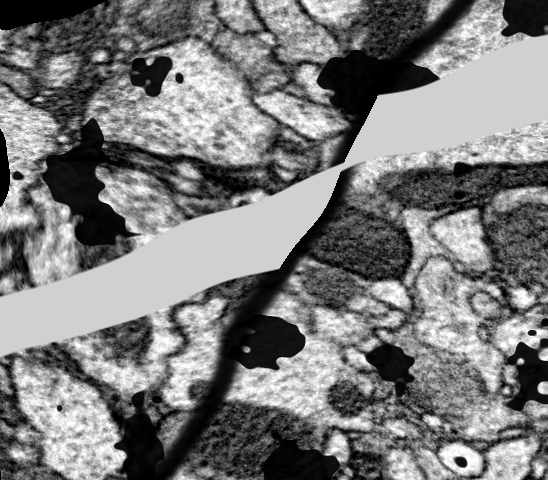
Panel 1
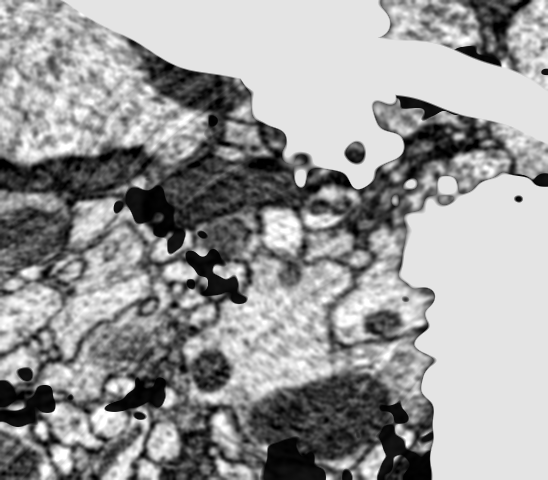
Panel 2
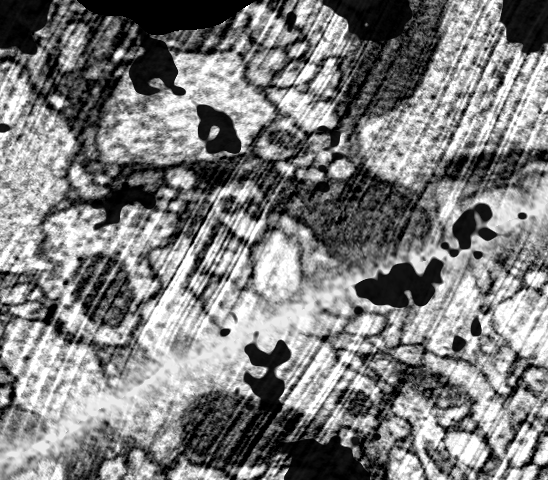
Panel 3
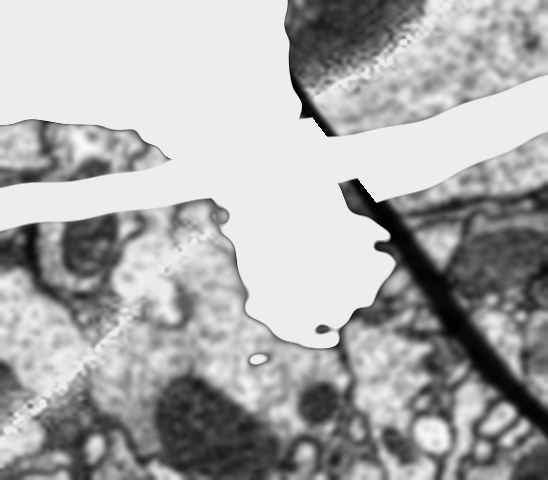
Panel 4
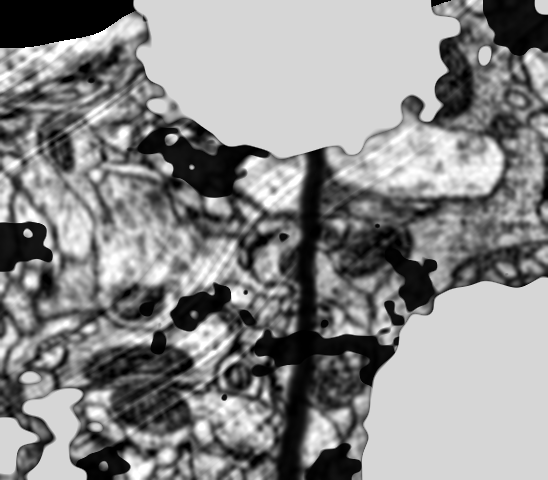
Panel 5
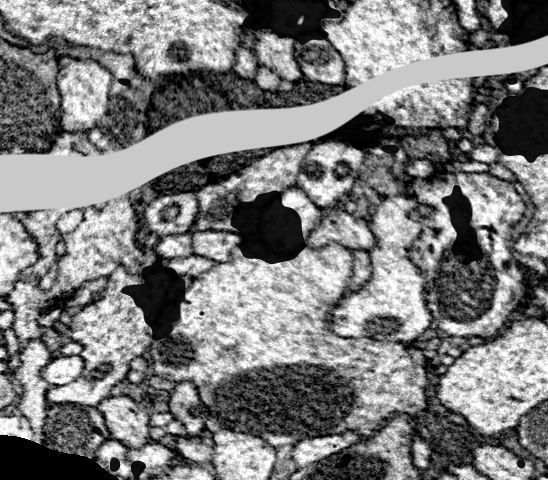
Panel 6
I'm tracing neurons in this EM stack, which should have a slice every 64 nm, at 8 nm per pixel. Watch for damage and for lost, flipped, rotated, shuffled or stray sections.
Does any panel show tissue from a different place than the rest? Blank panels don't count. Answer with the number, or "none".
5

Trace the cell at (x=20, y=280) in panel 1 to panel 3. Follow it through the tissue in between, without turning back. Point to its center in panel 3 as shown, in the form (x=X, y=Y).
(x=16, y=295)

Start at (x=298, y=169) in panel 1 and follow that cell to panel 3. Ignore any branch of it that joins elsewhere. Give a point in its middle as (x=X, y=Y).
(x=281, y=141)

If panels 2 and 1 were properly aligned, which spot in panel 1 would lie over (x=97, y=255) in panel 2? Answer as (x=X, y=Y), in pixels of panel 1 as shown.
(x=458, y=285)

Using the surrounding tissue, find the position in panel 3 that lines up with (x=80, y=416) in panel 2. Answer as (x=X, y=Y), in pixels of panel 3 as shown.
(x=496, y=442)

